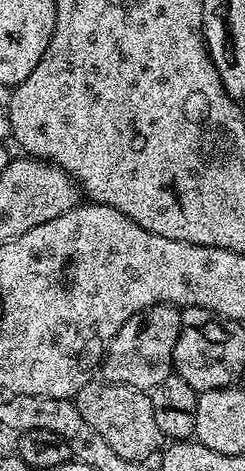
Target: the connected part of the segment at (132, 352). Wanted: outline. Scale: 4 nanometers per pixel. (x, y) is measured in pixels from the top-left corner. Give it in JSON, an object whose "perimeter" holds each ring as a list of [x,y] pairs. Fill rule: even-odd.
{"perimeter":[[[159,303],[140,311],[130,321],[126,321],[118,329],[104,352],[102,360],[103,382],[117,383],[120,387],[133,387],[136,391],[150,393],[162,381],[166,381],[173,374],[172,358],[174,345],[178,345],[178,333],[182,315],[177,308]]]}

